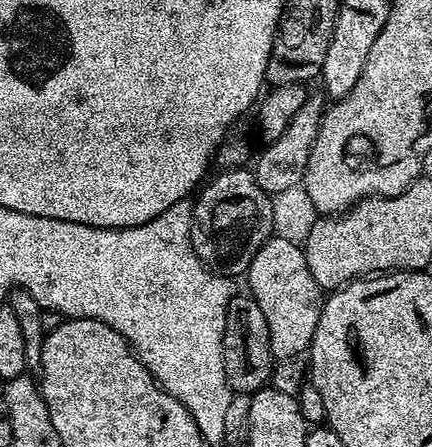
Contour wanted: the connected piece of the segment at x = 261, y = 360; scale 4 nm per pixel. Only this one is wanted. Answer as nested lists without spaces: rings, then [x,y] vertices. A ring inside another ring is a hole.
[[[249,294],[233,296],[227,306],[227,322],[223,330],[223,370],[227,374],[227,382],[234,393],[255,393],[270,383],[274,363],[267,318],[263,318],[259,302],[255,302]]]

